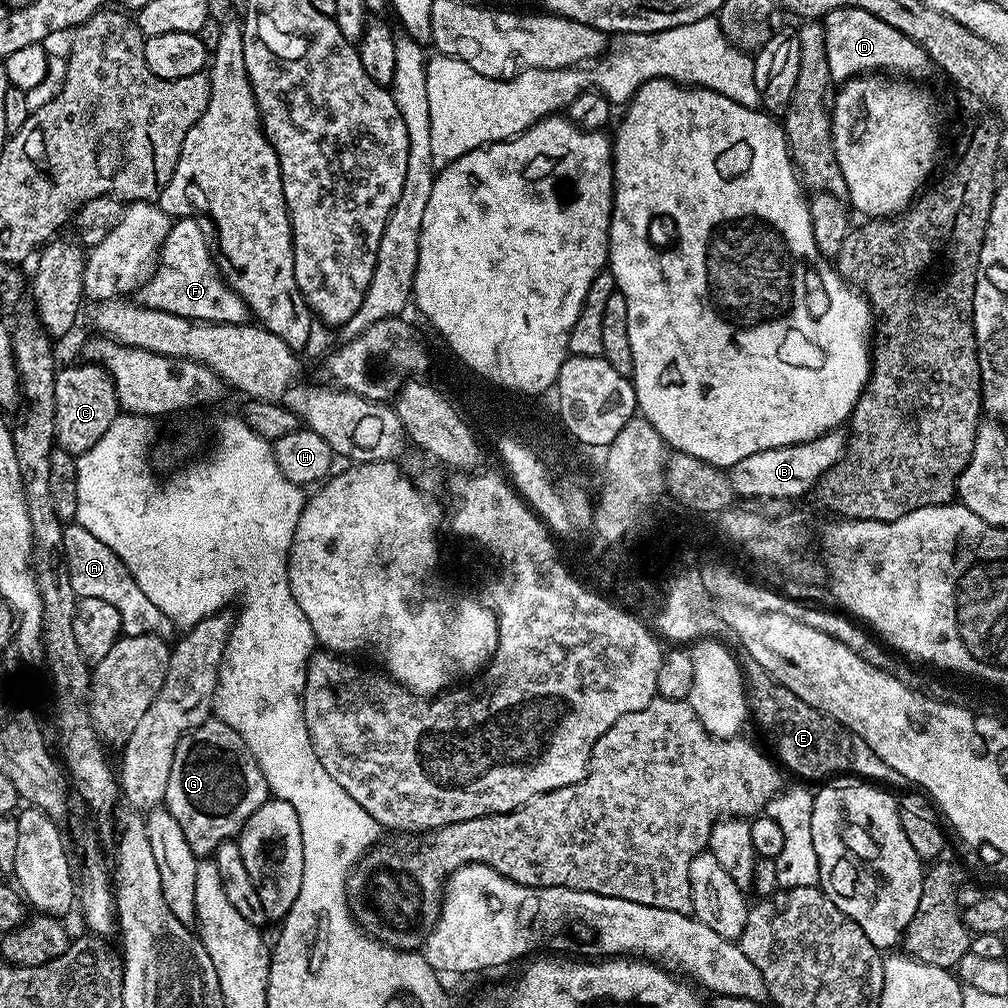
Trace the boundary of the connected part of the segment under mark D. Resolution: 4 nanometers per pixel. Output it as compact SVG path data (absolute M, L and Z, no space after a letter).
M839 8L830 10L830 14L822 17L826 34L826 62L830 65L830 78L833 82L843 82L853 76L865 74L895 74L900 78L916 78L930 68L928 55L906 34L894 30L894 26L886 26L874 14L866 14L866 10L857 8Z

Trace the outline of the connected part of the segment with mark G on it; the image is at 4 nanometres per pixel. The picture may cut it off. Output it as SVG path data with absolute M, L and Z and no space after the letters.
M209 718L180 741L170 782L166 782L163 807L182 826L197 858L211 857L219 844L239 837L250 814L268 799L268 783L254 754L250 754L246 742L226 722Z

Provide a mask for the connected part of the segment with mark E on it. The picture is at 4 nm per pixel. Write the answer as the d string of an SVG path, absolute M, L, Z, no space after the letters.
M753 662L747 665L746 684L750 689L750 708L754 713L754 720L772 735L778 760L780 755L779 763L785 769L788 767L794 775L801 776L804 780L824 780L839 772L849 772L852 775L849 777L879 782L884 786L900 786L905 783L902 774L886 766L886 762L882 762L882 758L878 758L878 754L874 754L874 750L866 746L861 736L851 732L842 722L830 718L813 704L798 698L794 690L788 690L786 686L779 684L762 666Z

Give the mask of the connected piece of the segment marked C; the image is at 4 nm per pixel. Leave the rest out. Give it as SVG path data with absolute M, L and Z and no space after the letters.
M91 362L61 367L54 382L54 402L56 403L56 439L59 447L77 457L82 455L106 430L110 422L121 411L120 399L116 396L116 383L105 368Z

